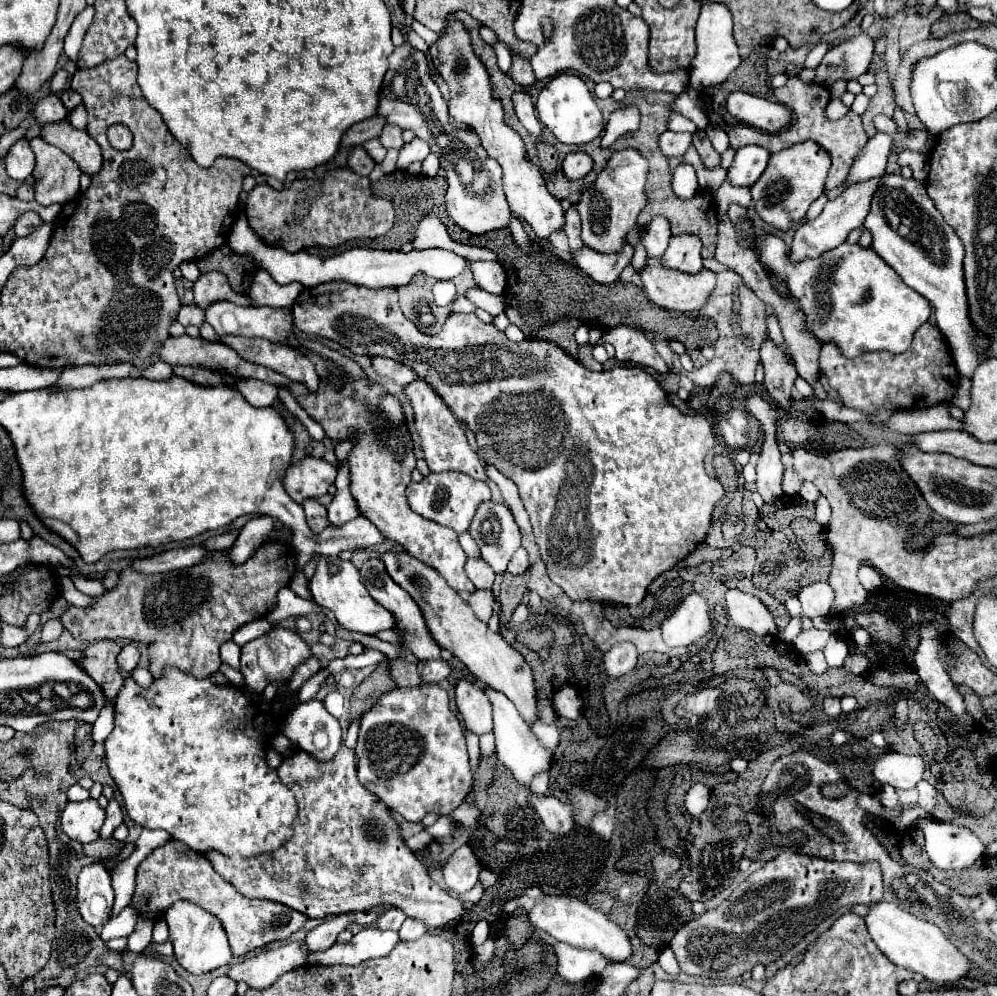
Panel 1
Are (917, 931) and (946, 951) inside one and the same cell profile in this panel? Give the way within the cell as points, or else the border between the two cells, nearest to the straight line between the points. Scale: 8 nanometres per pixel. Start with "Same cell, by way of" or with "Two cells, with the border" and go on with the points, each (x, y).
Same cell, by way of (931, 945)

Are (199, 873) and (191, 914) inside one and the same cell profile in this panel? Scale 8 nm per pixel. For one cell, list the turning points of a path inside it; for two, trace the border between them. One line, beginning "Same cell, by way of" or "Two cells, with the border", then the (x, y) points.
Two cells, with the border (165, 919), (166, 912), (170, 906), (173, 906), (177, 900), (185, 900), (197, 904), (206, 912), (210, 912), (211, 915), (218, 918), (218, 920)

